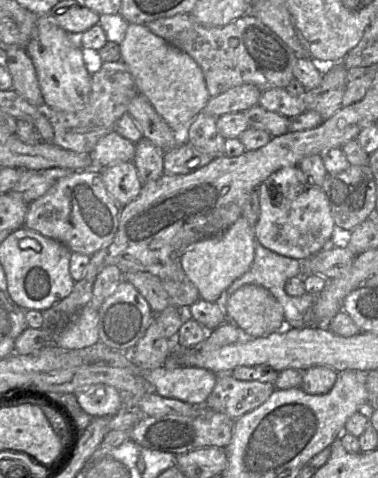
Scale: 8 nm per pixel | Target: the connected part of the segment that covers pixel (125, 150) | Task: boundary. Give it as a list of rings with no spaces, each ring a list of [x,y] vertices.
[[[113,131],[100,138],[89,155],[92,160],[90,167],[97,169],[103,169],[117,162],[132,162],[135,143]]]

